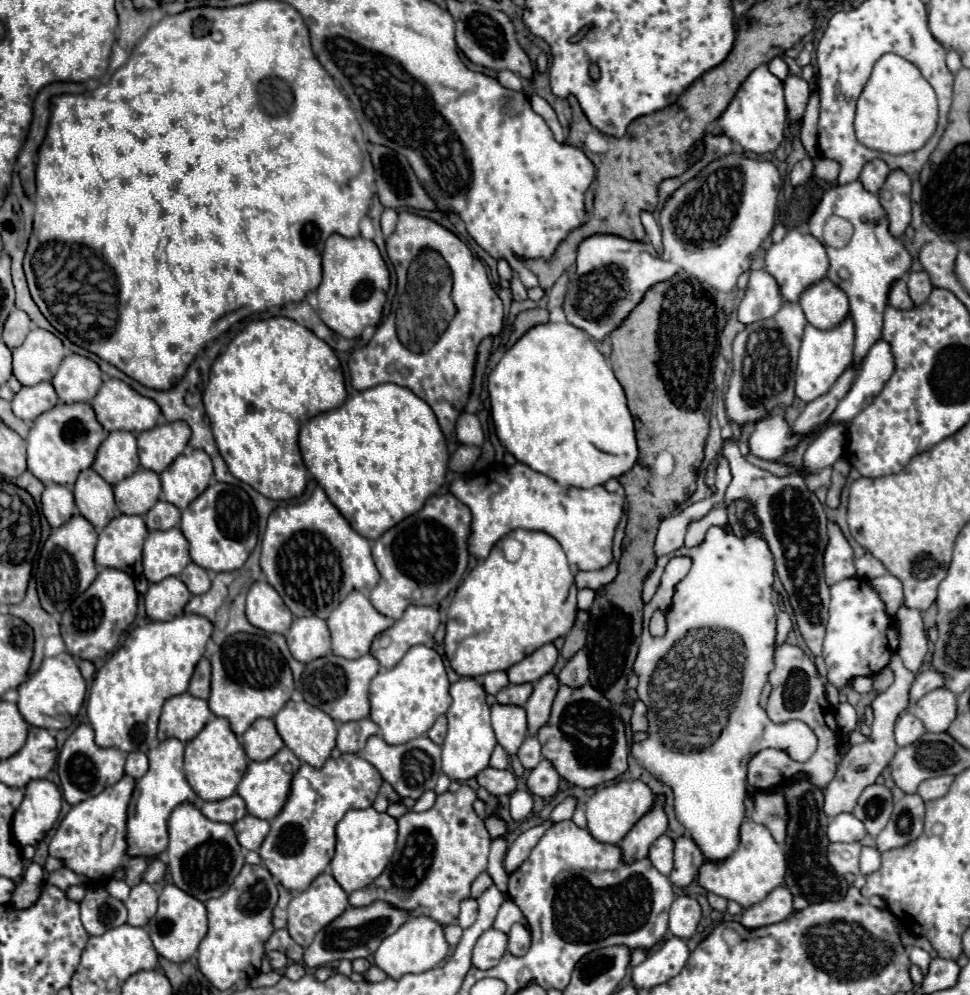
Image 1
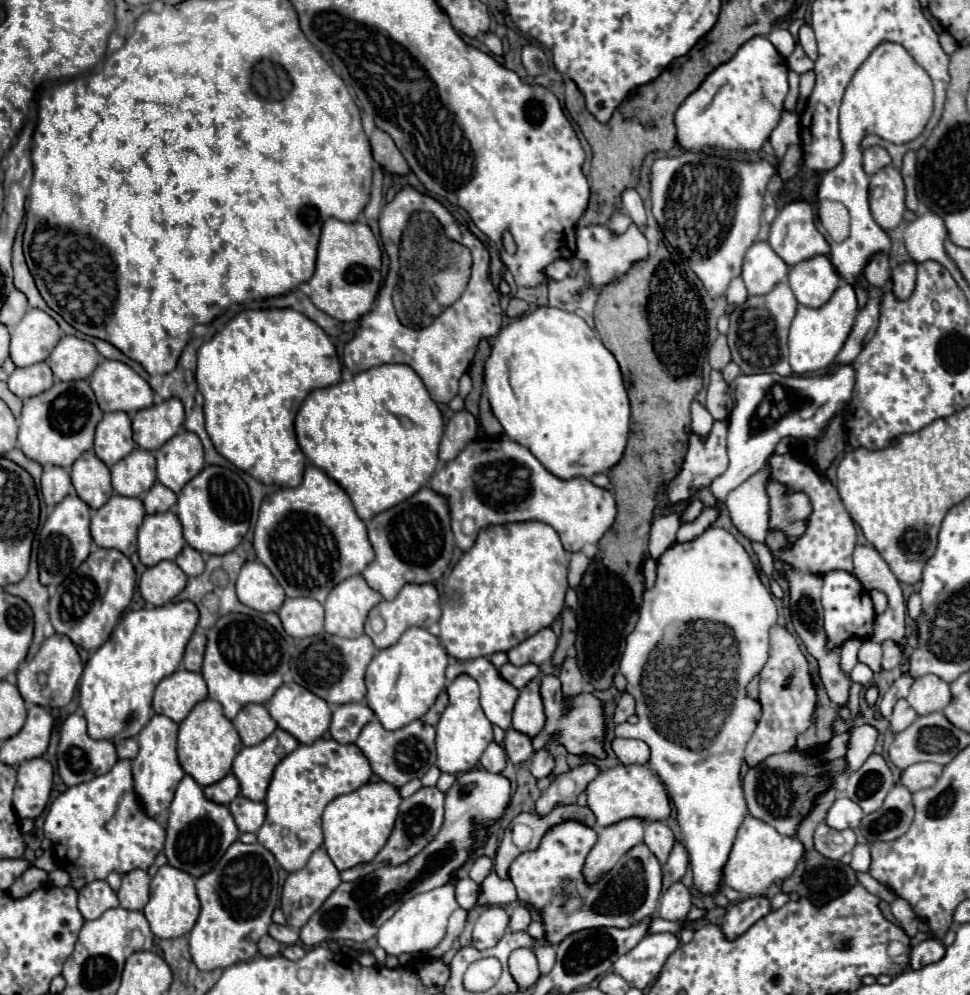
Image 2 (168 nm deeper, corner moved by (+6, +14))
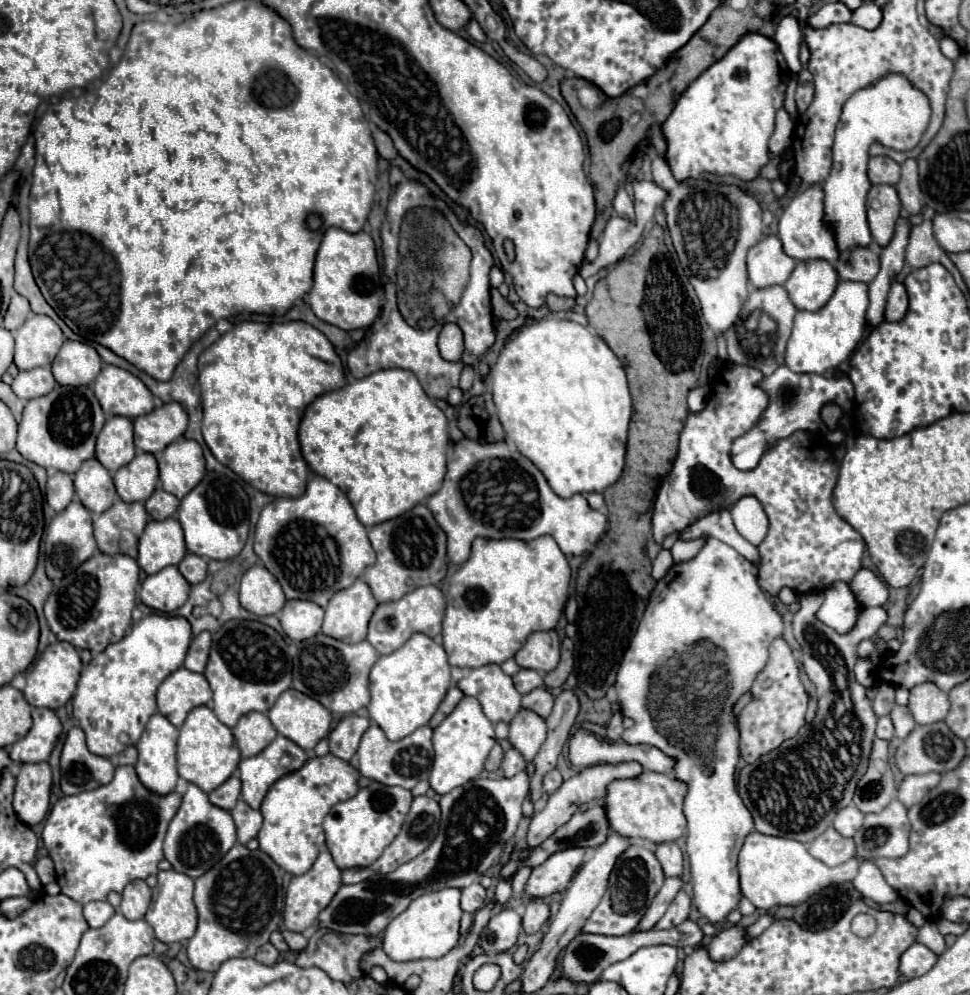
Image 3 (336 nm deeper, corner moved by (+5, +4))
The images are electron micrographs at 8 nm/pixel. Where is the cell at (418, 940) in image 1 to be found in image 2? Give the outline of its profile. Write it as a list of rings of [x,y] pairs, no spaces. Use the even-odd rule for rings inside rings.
[[[456,879],[436,887],[426,893],[418,893],[412,899],[408,899],[380,929],[378,929],[378,945],[386,949],[388,955],[402,955],[402,953],[426,953],[434,949],[446,935],[446,923],[452,911],[458,907],[454,899],[454,885]]]

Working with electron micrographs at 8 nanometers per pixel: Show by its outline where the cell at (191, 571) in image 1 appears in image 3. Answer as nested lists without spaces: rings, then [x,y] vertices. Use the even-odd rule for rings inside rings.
[[[187,553],[183,557],[183,561],[177,565],[177,569],[181,571],[181,575],[191,583],[201,583],[205,577],[207,577],[207,561],[199,555],[193,555],[193,553]]]

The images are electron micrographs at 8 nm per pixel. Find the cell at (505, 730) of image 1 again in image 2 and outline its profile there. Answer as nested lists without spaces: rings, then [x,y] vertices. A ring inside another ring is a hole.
[[[478,657],[474,661],[454,661],[446,669],[448,681],[454,681],[458,673],[468,673],[480,685],[480,703],[490,723],[510,729],[512,709],[518,699],[518,689],[502,679],[500,671],[490,659]]]

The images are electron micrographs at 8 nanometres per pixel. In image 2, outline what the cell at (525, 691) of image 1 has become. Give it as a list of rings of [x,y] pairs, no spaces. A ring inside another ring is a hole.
[[[506,663],[506,665],[500,667],[500,673],[516,689],[522,689],[526,683],[530,683],[532,679],[536,679],[540,675],[540,669],[538,669],[538,665],[522,665],[522,667],[516,667],[512,663]]]

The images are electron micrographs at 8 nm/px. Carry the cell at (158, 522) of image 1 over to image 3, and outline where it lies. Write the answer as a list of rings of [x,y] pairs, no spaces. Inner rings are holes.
[[[157,489],[147,501],[145,501],[145,509],[149,513],[151,519],[155,521],[163,521],[163,519],[169,519],[177,513],[179,509],[179,499],[163,489]]]

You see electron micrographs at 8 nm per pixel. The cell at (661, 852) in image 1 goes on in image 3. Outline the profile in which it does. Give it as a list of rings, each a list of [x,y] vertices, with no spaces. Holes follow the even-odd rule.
[[[659,843],[655,851],[667,877],[681,877],[683,871],[683,853],[677,843]]]

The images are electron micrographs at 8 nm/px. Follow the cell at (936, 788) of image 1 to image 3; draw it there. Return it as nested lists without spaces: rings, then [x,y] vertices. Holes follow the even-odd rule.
[[[925,773],[925,775],[907,775],[903,783],[899,785],[897,799],[905,805],[911,807],[919,803],[933,787],[937,787],[941,781],[939,773]]]

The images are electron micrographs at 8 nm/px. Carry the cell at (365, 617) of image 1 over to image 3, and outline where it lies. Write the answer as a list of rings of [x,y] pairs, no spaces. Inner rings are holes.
[[[361,573],[351,587],[337,591],[327,603],[323,633],[345,643],[363,641],[377,605]]]

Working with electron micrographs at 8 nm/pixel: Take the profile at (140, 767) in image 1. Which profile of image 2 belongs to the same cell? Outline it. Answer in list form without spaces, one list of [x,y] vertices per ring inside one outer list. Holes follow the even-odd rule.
[[[126,739],[116,749],[118,749],[118,757],[120,759],[134,759],[138,755],[138,743],[136,743],[136,739]]]

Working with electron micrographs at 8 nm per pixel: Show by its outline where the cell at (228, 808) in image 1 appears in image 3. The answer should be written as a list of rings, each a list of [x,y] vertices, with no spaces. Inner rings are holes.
[[[231,775],[223,785],[219,785],[215,791],[209,793],[209,801],[221,809],[231,811],[241,797],[241,781],[237,775]]]

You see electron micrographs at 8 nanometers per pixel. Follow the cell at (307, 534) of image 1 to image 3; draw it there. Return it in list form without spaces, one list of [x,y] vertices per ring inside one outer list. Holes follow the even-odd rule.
[[[313,477],[307,485],[307,491],[301,497],[295,499],[283,497],[265,505],[255,535],[257,535],[257,557],[263,561],[267,571],[271,571],[271,575],[275,575],[275,579],[281,583],[285,597],[307,599],[319,603],[319,607],[325,607],[331,595],[355,583],[355,579],[371,563],[375,563],[375,551],[367,539],[367,531],[359,523],[347,495],[343,495],[339,487],[335,487],[331,481],[323,477]]]

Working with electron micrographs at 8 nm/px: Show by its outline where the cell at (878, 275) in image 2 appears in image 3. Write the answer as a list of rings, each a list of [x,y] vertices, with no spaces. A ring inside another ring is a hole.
[[[855,247],[841,257],[837,267],[839,279],[871,283],[879,273],[879,255],[873,247]]]

